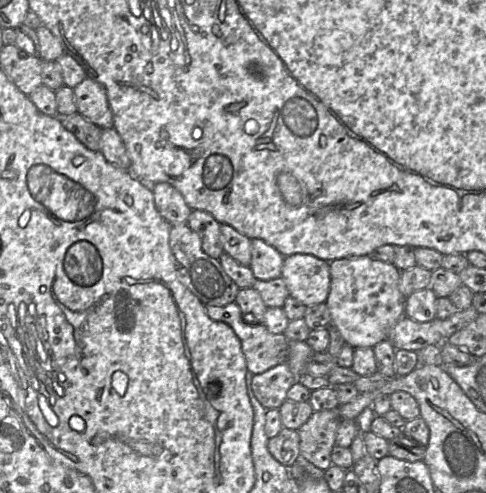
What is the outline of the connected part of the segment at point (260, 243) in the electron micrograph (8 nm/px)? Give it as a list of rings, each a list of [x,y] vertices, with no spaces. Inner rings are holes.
[[[251,239],[251,263],[256,279],[271,280],[281,277],[284,256],[261,239]]]

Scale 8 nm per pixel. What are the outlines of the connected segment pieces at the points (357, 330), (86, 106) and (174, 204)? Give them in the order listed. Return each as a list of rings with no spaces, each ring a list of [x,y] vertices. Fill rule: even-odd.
[[[371,255],[346,257],[329,263],[330,291],[326,305],[331,314],[331,325],[336,327],[346,344],[353,348],[371,347],[388,339],[391,329],[405,316],[406,298],[399,289],[401,271],[393,264],[374,259]]]
[[[86,77],[73,88],[77,112],[100,129],[113,127],[113,115],[105,88],[90,77]]]
[[[167,182],[150,185],[155,206],[171,226],[186,224],[192,209],[187,205],[181,193]]]

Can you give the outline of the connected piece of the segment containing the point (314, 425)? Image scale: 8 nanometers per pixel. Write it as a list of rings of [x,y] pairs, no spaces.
[[[339,409],[314,411],[297,430],[300,456],[321,470],[331,465],[331,452],[336,445],[337,429],[342,421]]]

